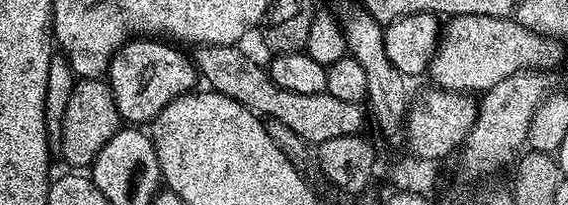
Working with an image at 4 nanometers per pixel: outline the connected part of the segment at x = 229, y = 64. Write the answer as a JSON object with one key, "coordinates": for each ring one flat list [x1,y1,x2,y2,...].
{"coordinates":[[199,45,193,51,192,60,199,78,203,82,206,80,213,92,228,95,253,113,286,125,311,146,317,147,328,139,353,137,363,132,364,109,359,102,336,99,336,95,327,92,300,95,300,91,284,91,284,87,272,81,269,72,263,66,261,69,238,45]]}

